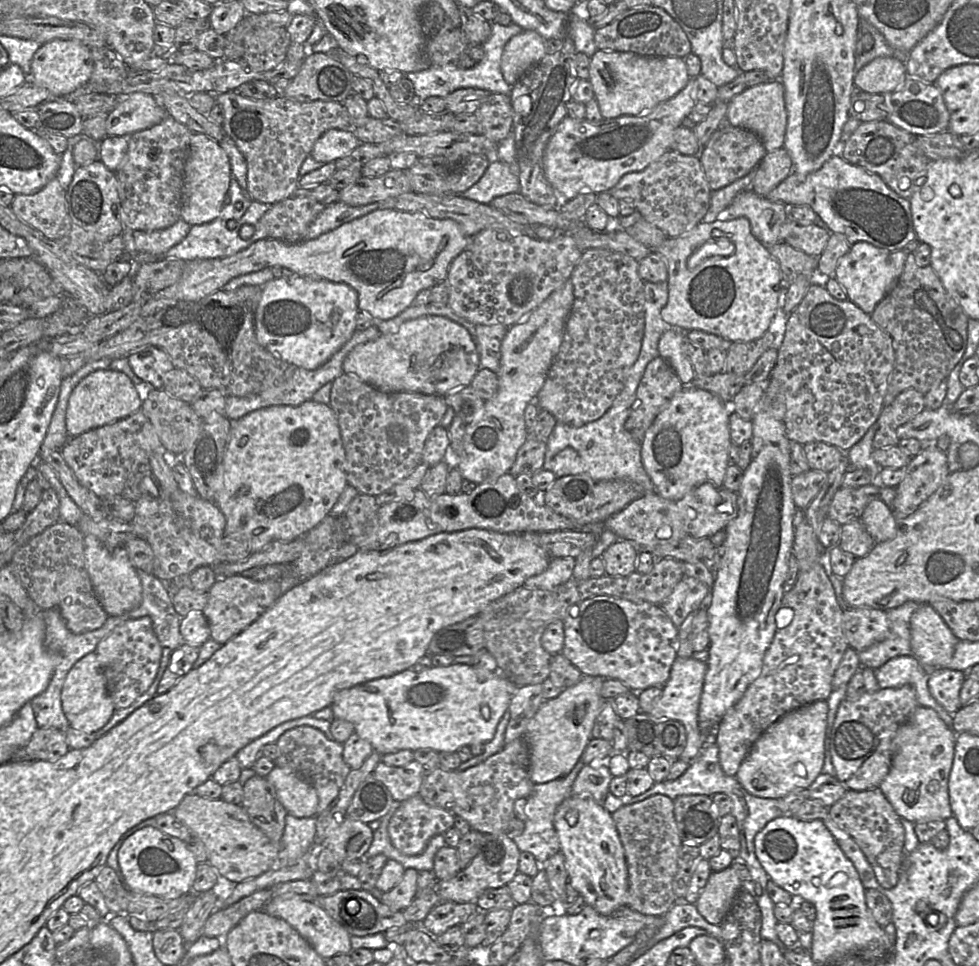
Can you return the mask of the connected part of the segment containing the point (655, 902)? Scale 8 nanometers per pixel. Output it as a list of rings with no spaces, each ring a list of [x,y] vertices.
[[[656,794],[643,801],[623,805],[612,814],[628,869],[627,904],[644,915],[664,915],[677,901],[673,881],[678,870],[678,855],[683,845],[674,816],[674,800]]]

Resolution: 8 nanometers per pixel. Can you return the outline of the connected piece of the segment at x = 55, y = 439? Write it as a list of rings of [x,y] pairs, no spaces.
[[[128,357],[111,360],[109,358],[102,358],[94,361],[89,361],[84,364],[73,375],[63,379],[57,404],[53,412],[48,430],[44,437],[44,441],[40,447],[40,453],[43,451],[60,450],[70,437],[66,428],[66,411],[69,397],[77,384],[90,373],[96,370],[108,369],[110,367],[119,368],[126,371],[133,383],[136,385],[140,394],[142,403],[148,397],[150,392],[150,385],[140,379],[129,365]]]

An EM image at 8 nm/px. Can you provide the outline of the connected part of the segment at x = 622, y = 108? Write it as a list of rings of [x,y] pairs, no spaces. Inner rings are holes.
[[[597,49],[591,57],[589,81],[604,119],[643,114],[675,96],[689,79],[684,58],[677,56],[644,56]]]

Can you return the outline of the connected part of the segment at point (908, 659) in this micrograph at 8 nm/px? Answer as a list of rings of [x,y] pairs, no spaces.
[[[896,656],[873,670],[880,688],[912,686],[919,706],[935,710],[939,717],[952,727],[953,715],[949,714],[930,694],[928,687],[930,673],[914,656]]]

